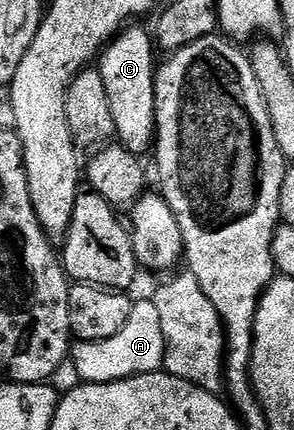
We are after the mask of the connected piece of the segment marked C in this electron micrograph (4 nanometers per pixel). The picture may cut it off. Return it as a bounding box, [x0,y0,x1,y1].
[96,25,156,157]

